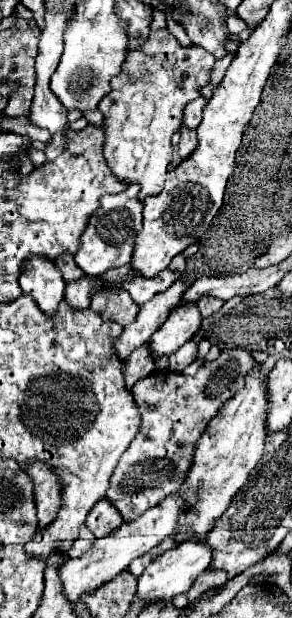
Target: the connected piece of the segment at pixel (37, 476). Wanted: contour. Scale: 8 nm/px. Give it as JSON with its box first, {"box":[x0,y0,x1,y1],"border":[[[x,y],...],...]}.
{"box":[26,461,62,529],"border":[[[34,461],[30,467],[26,467],[26,471],[34,479],[34,505],[36,505],[36,515],[38,515],[38,527],[44,529],[46,525],[54,521],[60,509],[62,487],[54,471],[50,471],[50,467],[46,467],[46,463],[42,461]]]}

